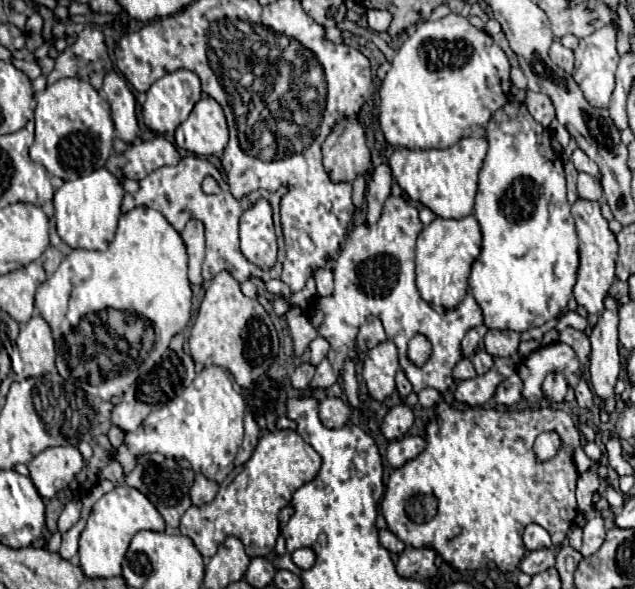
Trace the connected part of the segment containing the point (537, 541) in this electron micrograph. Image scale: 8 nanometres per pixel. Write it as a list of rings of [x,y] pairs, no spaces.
[[[531,523],[525,527],[525,533],[523,533],[523,541],[525,541],[525,547],[529,551],[535,551],[535,549],[543,549],[543,547],[553,547],[551,543],[551,535],[537,523]]]

